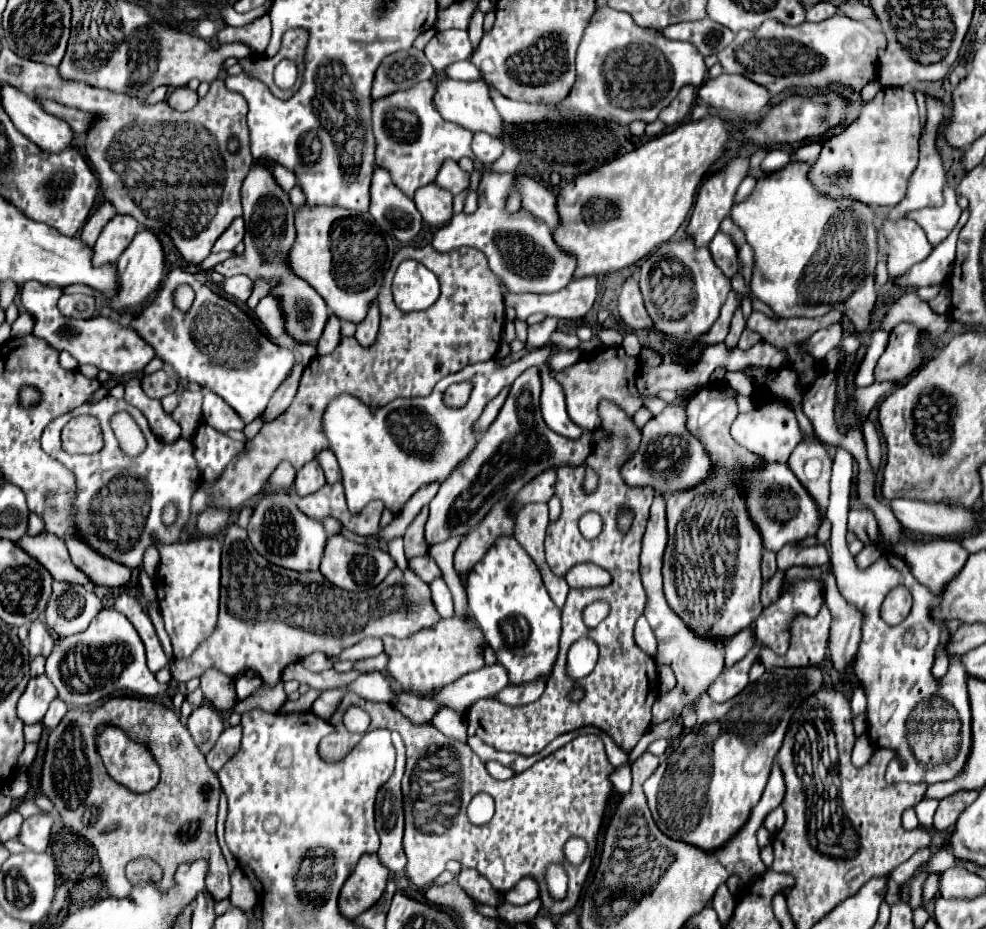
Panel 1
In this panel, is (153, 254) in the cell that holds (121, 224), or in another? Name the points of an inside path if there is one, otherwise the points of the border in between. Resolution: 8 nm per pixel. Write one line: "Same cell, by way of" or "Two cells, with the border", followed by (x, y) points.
Two cells, with the border (116, 263), (140, 228)

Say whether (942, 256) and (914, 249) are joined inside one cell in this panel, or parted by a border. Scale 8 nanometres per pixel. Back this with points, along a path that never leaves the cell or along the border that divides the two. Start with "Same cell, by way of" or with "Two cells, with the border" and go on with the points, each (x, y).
Two cells, with the border (895, 277), (902, 276), (902, 274), (908, 273), (908, 270), (911, 270), (916, 264), (923, 262), (933, 252), (933, 247)

